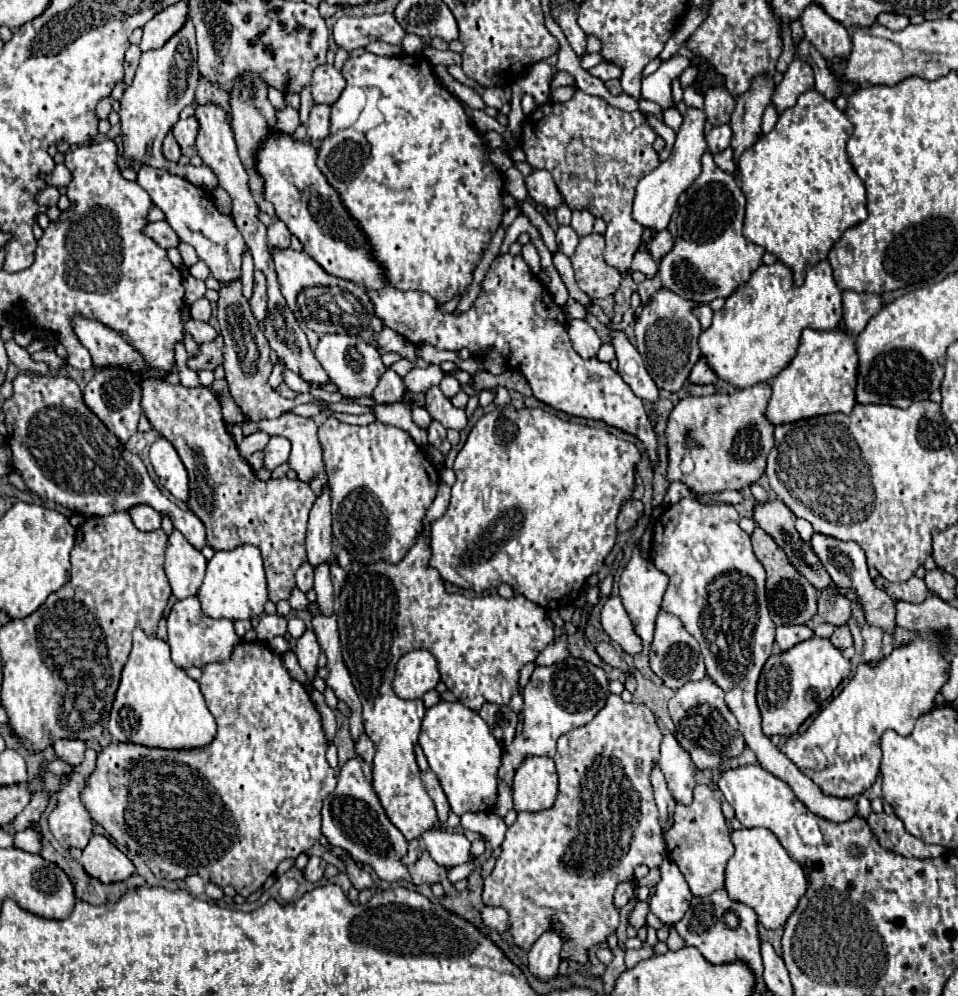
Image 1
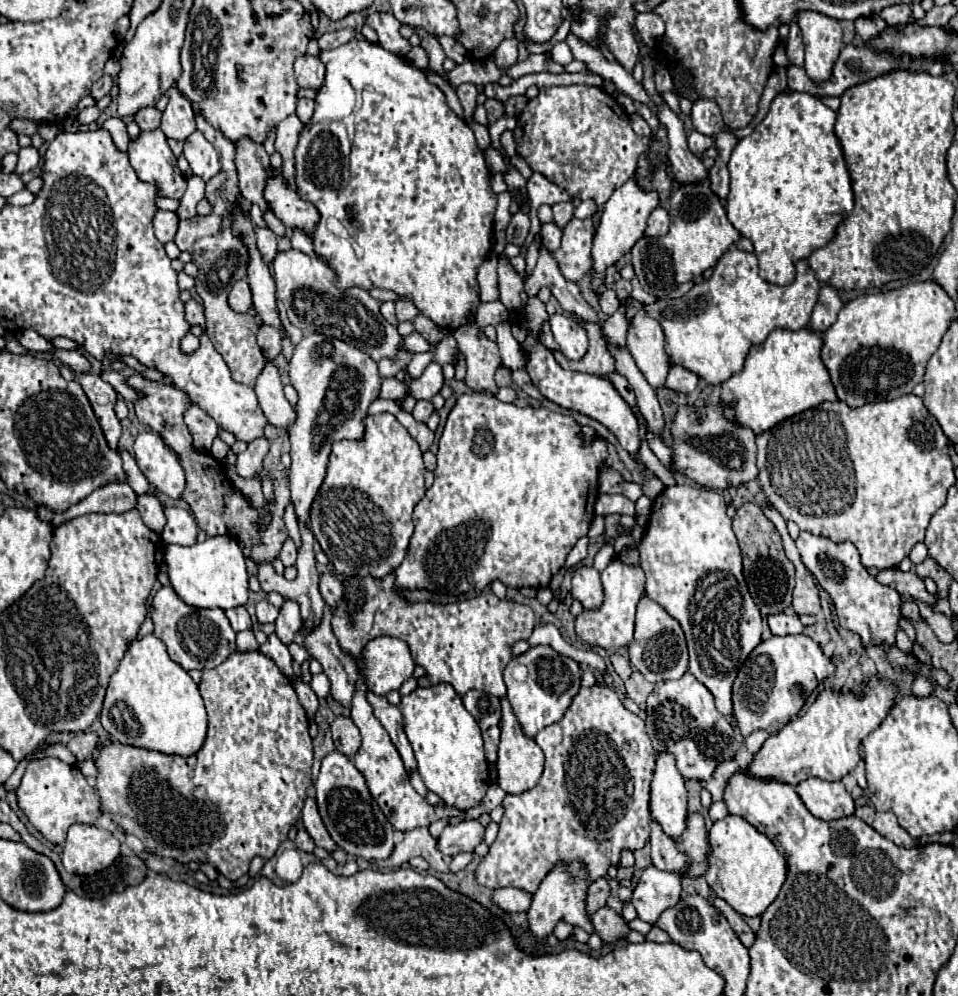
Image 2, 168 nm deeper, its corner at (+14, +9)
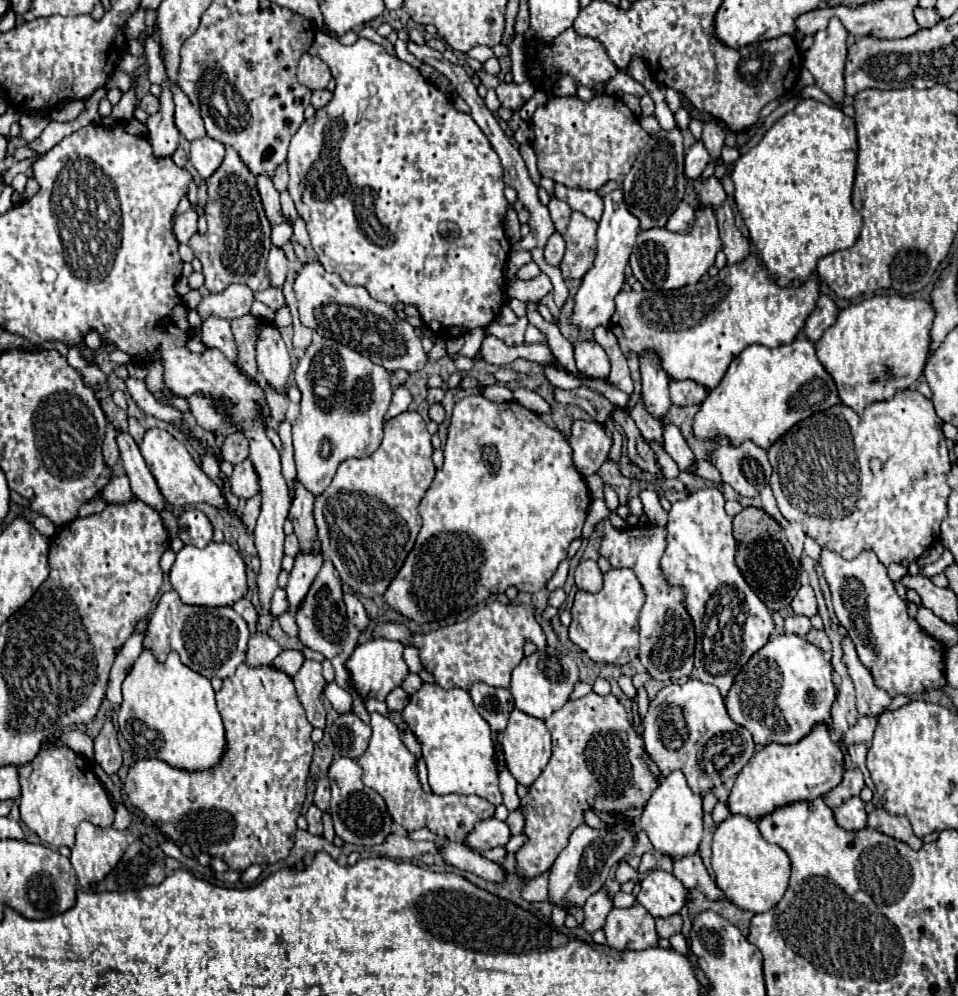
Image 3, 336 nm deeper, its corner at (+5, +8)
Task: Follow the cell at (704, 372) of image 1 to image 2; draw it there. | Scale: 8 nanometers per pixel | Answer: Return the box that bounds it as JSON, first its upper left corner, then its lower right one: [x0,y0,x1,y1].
[666,366,698,394]

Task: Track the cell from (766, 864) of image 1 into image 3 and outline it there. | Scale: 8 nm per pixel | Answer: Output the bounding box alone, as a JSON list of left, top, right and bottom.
[711,815,789,913]

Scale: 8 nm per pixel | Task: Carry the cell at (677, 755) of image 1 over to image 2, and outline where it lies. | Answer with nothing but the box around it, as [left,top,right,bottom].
[650,752,688,838]

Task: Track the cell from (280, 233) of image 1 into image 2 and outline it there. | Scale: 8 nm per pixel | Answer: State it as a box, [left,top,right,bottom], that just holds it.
[256,228,276,262]

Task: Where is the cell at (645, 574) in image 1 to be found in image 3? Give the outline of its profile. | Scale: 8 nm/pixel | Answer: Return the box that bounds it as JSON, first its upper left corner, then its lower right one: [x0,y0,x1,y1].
[569,569,643,665]

